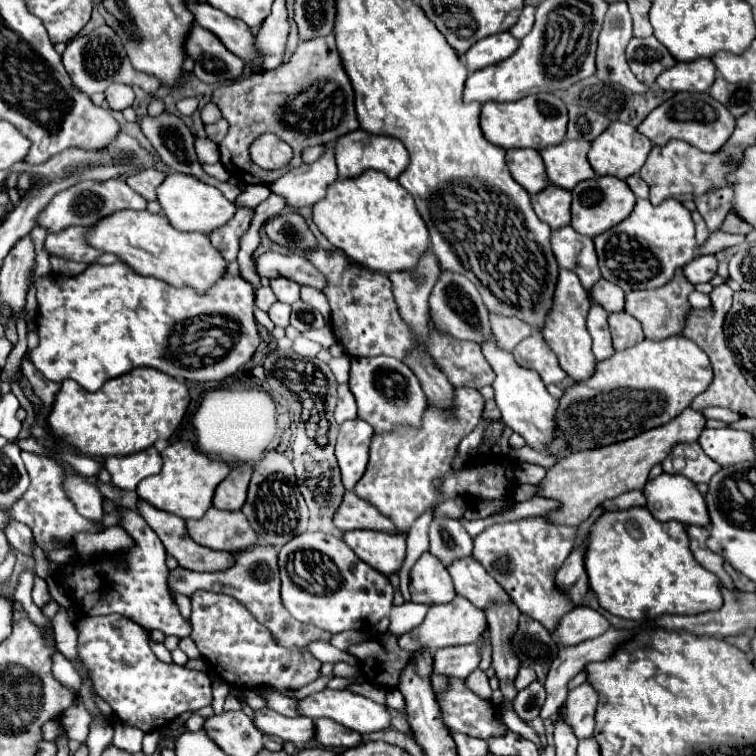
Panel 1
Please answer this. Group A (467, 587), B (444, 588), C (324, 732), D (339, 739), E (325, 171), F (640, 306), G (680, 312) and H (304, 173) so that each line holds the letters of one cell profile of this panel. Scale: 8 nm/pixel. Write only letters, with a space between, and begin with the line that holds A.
A
B
C D
E H
F G

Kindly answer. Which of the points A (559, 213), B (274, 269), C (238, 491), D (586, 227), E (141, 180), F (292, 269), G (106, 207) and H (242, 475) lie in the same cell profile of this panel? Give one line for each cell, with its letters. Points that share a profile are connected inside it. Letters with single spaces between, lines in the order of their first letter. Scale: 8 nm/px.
A
B F
C H
D
E
G

